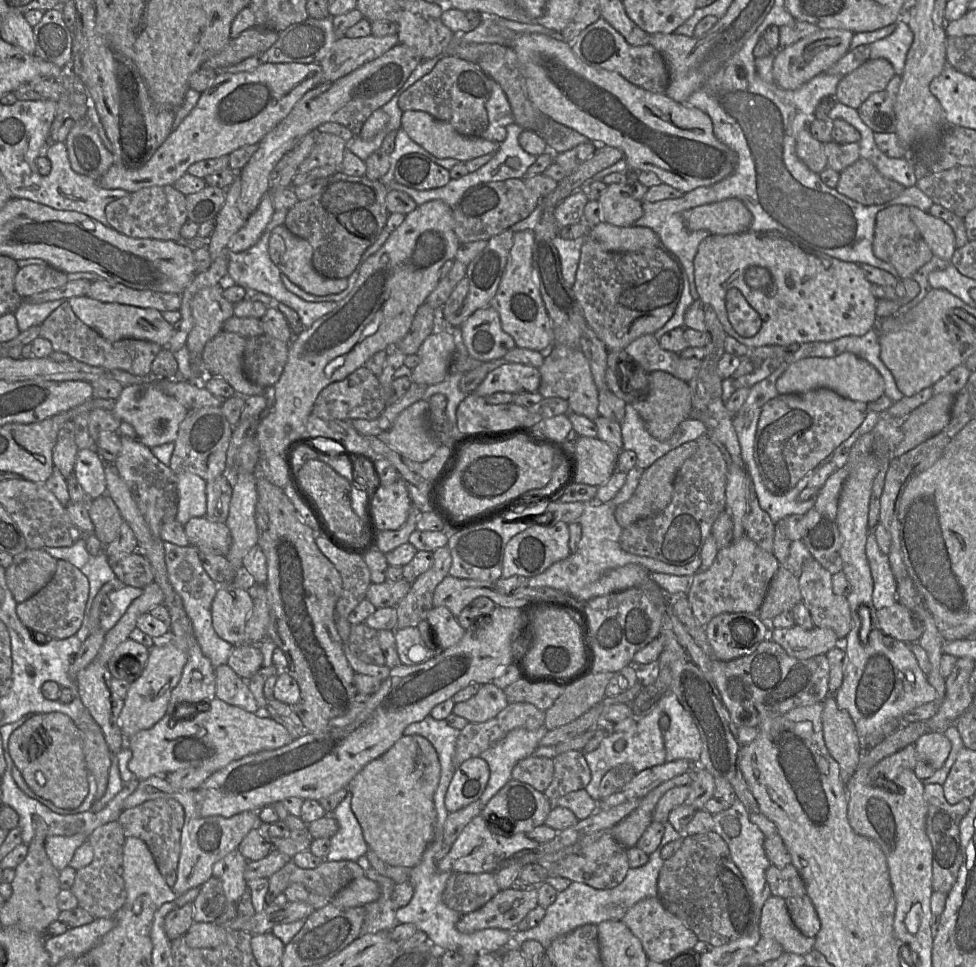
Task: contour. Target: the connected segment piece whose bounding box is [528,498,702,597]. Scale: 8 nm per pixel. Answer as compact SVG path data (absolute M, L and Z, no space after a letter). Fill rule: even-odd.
M595 498L591 502L584 503L585 509L578 520L582 529L582 536L576 552L571 553L565 559L553 563L544 572L530 577L529 587L551 587L567 592L575 597L577 591L597 581L607 571L630 563L641 565L651 573L657 572L675 576L693 576L699 571L702 563L700 556L686 565L677 566L624 551L618 542L623 529L615 519L615 507L611 503L600 503Z

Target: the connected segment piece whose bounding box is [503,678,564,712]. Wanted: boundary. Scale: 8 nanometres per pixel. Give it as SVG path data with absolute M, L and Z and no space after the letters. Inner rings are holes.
M519 678L503 691L508 704L520 702L530 703L545 712L564 692L564 688L549 683L531 684Z

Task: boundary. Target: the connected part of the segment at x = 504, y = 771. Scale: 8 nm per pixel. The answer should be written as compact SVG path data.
M544 725L536 730L516 728L480 754L479 757L487 762L490 769L487 786L480 797L483 806L512 779L514 766L520 760L533 755L546 733Z

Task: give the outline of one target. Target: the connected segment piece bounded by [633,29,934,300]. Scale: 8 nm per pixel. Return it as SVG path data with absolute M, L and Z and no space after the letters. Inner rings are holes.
M758 30L751 35L742 48L731 56L707 81L687 99L687 104L700 109L708 114L712 120L715 137L731 149L737 156L734 171L723 180L710 185L695 188L683 193L679 198L665 199L657 202L643 202L643 215L637 219L633 226L648 227L660 238L660 245L667 251L675 254L680 260L688 281L690 295L693 300L699 299L694 282L693 260L698 246L710 233L706 230L690 231L684 225L682 213L691 208L719 202L729 198L737 198L744 203L752 214L750 230L780 231L794 239L801 247L811 249L845 262L856 264L869 264L890 273L900 280L896 269L877 258L872 250L876 215L879 211L898 204L914 206L928 212L934 204L916 185L905 188L897 197L884 204L865 206L847 196L840 194L835 188L825 185L820 176L811 171L796 155L795 146L798 133L804 128L809 128L809 123L814 119L814 111L819 101L825 96L834 96L837 85L843 76L820 73L797 89L786 90L774 82L762 80L755 67L753 50L758 42Z

